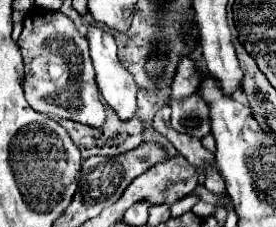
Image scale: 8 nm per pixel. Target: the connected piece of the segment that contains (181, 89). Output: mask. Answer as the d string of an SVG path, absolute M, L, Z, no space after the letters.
M182 57L178 61L176 73L174 73L172 83L170 83L170 89L172 89L170 99L186 99L186 97L190 97L192 93L196 93L198 83L200 83L200 77L198 77L198 71L194 67L194 61L190 57Z

